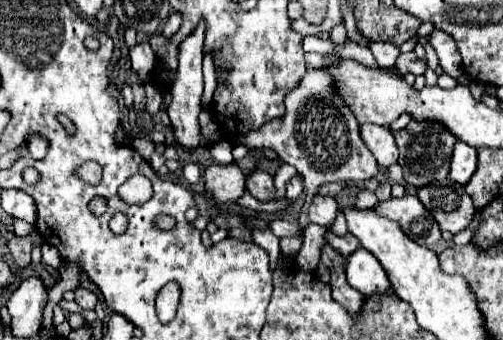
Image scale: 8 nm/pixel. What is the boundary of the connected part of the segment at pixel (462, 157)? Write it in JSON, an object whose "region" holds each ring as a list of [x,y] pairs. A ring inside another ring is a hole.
{"region":[[[457,142],[451,158],[451,170],[449,170],[449,180],[457,184],[467,184],[469,178],[473,176],[477,168],[477,152],[473,146],[465,142]]]}

